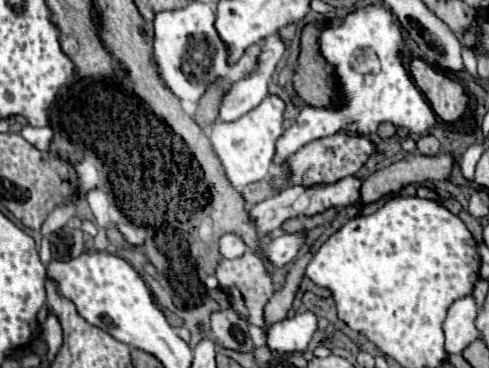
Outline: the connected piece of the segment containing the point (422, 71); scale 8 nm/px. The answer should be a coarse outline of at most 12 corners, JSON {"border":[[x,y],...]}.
{"border":[[409,60],[415,86],[445,124],[455,124],[469,108],[459,82]]}

